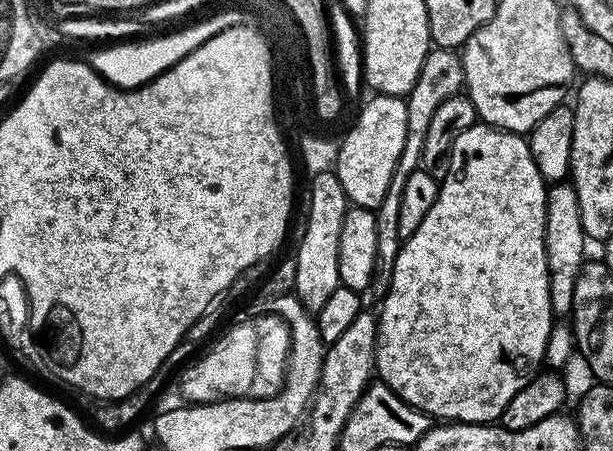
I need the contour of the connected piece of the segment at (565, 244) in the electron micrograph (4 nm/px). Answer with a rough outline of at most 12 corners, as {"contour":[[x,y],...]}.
{"contour":[[571,180],[547,186],[546,259],[553,314],[574,303],[586,238]]}

